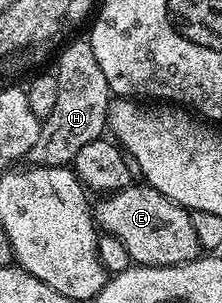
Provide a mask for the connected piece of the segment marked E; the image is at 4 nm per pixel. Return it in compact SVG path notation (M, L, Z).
M131 185L103 194L99 199L102 200L92 207L95 224L105 234L120 237L135 264L144 267L180 266L199 258L200 248L192 230L190 212L171 199L165 199L154 187Z

